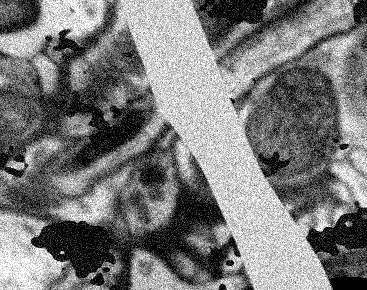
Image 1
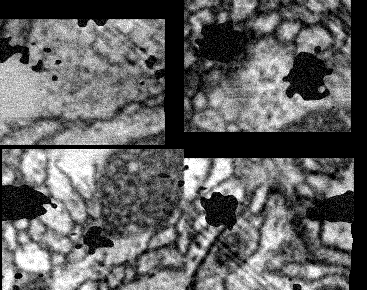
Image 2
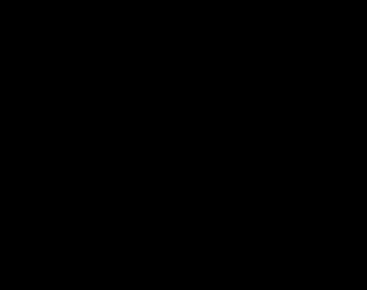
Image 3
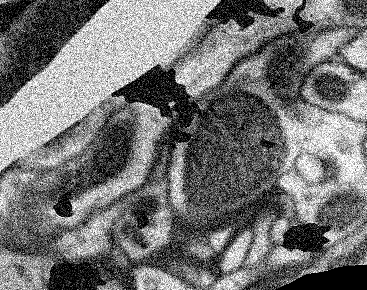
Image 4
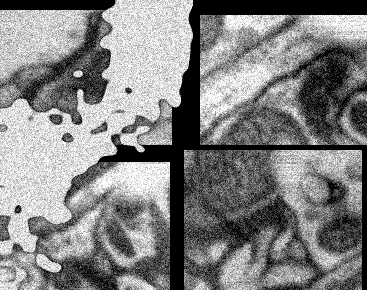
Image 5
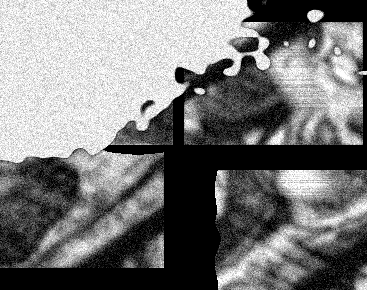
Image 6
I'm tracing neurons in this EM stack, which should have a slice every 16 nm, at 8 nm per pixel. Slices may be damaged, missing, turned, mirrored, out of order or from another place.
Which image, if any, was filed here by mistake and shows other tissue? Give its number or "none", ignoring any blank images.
2

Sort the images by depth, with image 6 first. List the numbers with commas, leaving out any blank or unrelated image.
6, 5, 4, 1

